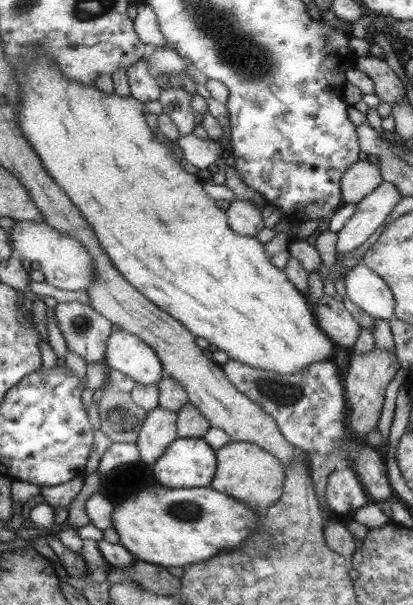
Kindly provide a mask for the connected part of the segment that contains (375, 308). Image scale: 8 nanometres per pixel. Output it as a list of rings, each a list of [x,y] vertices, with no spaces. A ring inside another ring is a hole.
[[[359,263],[344,277],[347,298],[372,318],[386,320],[393,315],[393,297],[385,281],[370,268]]]

